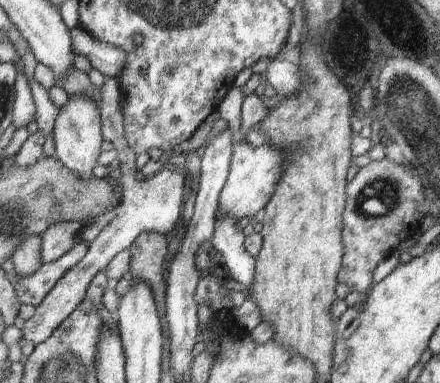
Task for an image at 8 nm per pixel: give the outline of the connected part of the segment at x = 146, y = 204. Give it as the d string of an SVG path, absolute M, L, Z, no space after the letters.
M168 165L155 174L154 177L144 181L136 181L135 177L129 174L122 176L120 179L123 187L122 201L119 201L116 208L116 217L112 219L110 225L106 225L106 229L98 233L96 241L90 243L84 259L78 265L74 265L74 269L64 273L56 286L52 287L50 293L44 297L42 303L35 307L34 315L25 321L21 330L26 341L31 341L34 346L46 341L68 318L68 315L82 303L92 279L106 269L115 255L128 250L140 233L154 231L166 236L169 231L172 231L180 219L180 211L184 210L182 198L185 186L184 171Z

